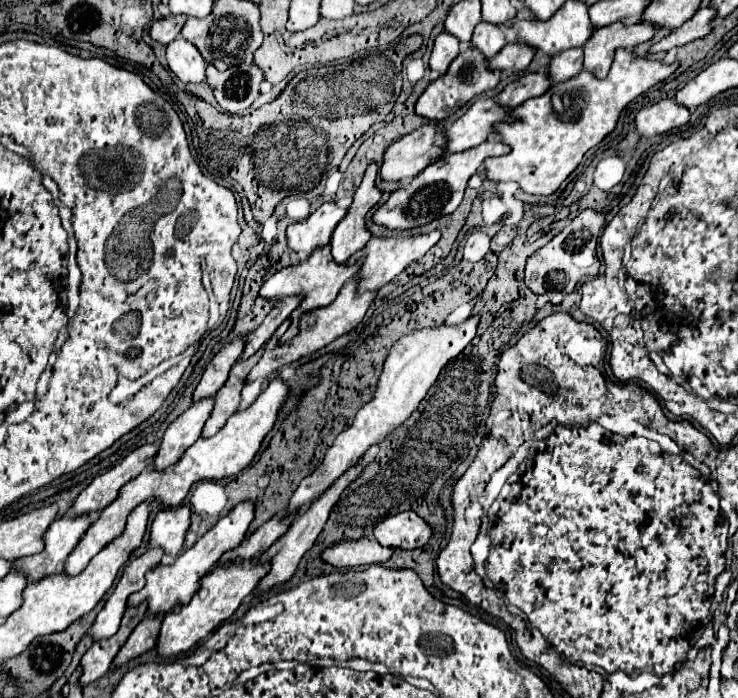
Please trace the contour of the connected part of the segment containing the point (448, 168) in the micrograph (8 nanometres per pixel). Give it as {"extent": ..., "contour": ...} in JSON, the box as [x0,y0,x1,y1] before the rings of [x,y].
{"extent":[373,140,511,230],"contour":[[[487,140],[467,152],[457,152],[457,154],[447,154],[439,158],[435,164],[429,164],[413,182],[401,186],[397,192],[389,196],[389,200],[377,208],[373,214],[373,220],[377,224],[387,226],[389,230],[411,230],[415,226],[423,226],[439,216],[451,214],[457,210],[457,206],[463,200],[463,192],[467,186],[467,180],[475,174],[475,170],[483,164],[485,158],[489,156],[503,156],[509,154],[511,148],[499,140]]]}

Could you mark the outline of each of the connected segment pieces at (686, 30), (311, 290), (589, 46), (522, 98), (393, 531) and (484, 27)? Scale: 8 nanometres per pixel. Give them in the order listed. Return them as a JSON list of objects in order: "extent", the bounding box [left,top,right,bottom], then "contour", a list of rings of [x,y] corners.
[{"extent":[651,6,715,54],"contour":[[[715,6],[699,8],[699,12],[691,20],[687,20],[679,28],[675,28],[667,38],[663,38],[657,44],[653,44],[651,46],[651,54],[667,52],[671,48],[677,48],[677,46],[683,46],[687,42],[693,42],[693,40],[699,40],[699,38],[707,36],[713,30],[713,26],[711,26],[713,18],[715,18]]]},{"extent":[261,244,363,316],"contour":[[[327,244],[327,246],[323,246],[323,248],[317,248],[307,260],[303,260],[303,262],[299,262],[299,264],[295,264],[295,266],[281,268],[279,272],[275,272],[275,274],[261,286],[261,296],[265,296],[265,298],[271,298],[271,296],[283,298],[283,296],[293,296],[293,294],[303,292],[303,296],[305,296],[303,302],[301,302],[299,308],[295,308],[295,312],[291,314],[291,316],[301,316],[303,312],[309,312],[311,308],[329,306],[329,304],[337,298],[341,286],[343,286],[349,278],[353,278],[353,276],[359,272],[361,264],[363,264],[363,262],[355,262],[353,266],[337,264],[337,262],[333,260],[333,256],[331,256],[331,246]]]},{"extent":[585,22,655,76],"contour":[[[621,22],[597,28],[591,40],[585,44],[585,70],[593,72],[595,76],[607,76],[613,56],[617,48],[631,50],[641,42],[647,42],[655,36],[655,24],[639,22],[633,26],[625,26]]]},{"extent":[495,72,553,108],"contour":[[[525,72],[517,80],[507,84],[507,88],[495,100],[503,106],[515,108],[527,102],[529,98],[537,98],[545,94],[551,88],[551,84],[553,82],[545,72]]]},{"extent":[375,512,431,550],"contour":[[[401,512],[375,526],[375,540],[389,548],[413,550],[421,548],[431,538],[431,528],[415,512]]]},{"extent":[471,22,505,58],"contour":[[[481,22],[475,32],[473,32],[473,40],[471,40],[473,46],[477,46],[487,58],[495,56],[505,44],[505,34],[501,30],[501,26],[495,26],[495,24],[487,24],[487,22]]]}]

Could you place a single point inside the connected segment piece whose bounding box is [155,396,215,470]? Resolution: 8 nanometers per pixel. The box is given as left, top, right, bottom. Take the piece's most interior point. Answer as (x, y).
(187, 428)

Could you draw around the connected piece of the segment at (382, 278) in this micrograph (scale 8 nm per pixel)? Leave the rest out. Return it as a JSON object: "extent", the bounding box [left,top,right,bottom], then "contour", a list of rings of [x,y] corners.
{"extent":[359,230,441,292],"contour":[[[439,230],[427,232],[427,234],[417,234],[417,236],[407,236],[407,238],[399,238],[399,236],[373,236],[367,246],[363,248],[365,252],[365,264],[359,272],[359,292],[367,292],[367,290],[379,290],[381,286],[389,284],[399,272],[403,272],[411,262],[419,260],[421,256],[425,256],[441,238]]]}

